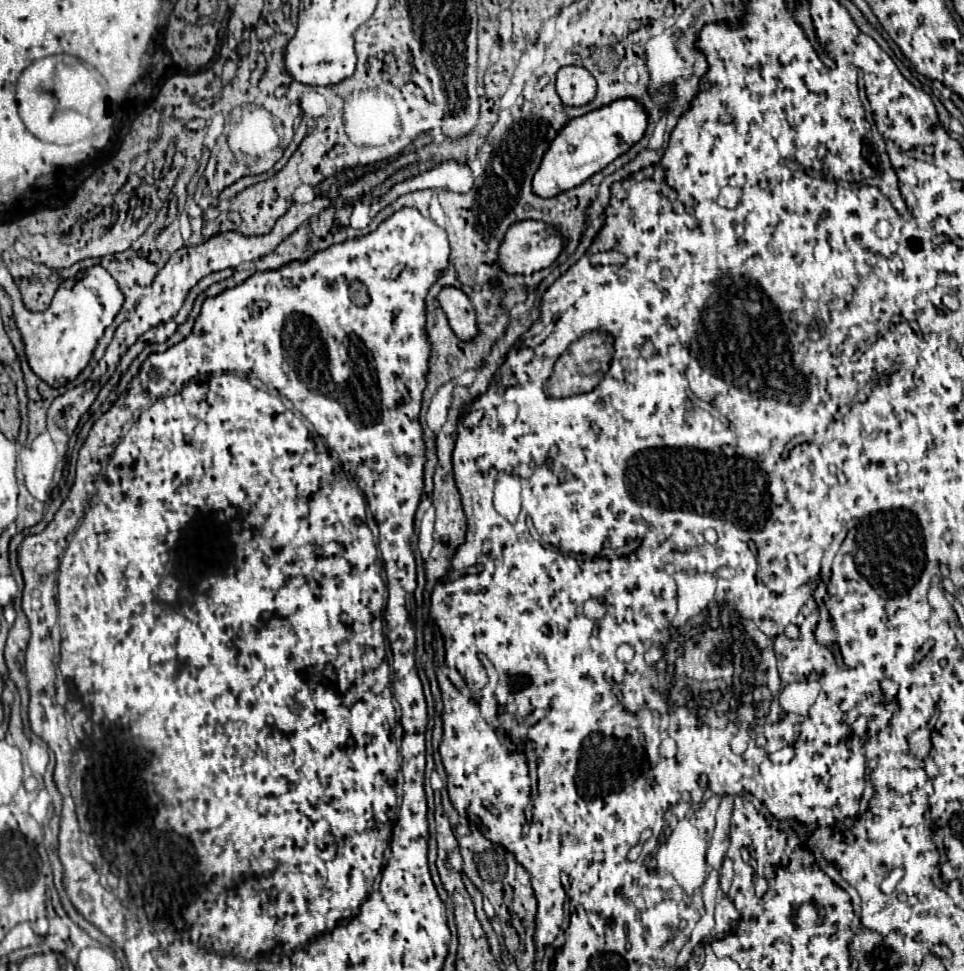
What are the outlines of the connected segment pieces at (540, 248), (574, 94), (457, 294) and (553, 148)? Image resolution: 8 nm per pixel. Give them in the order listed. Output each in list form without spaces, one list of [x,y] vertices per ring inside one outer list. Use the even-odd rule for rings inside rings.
[[[520,220],[506,230],[502,248],[498,248],[498,266],[508,274],[532,274],[536,270],[548,268],[562,252],[562,246],[564,238],[554,226],[548,226],[538,220]]]
[[[562,66],[556,74],[556,90],[566,106],[584,106],[596,96],[596,80],[582,66]]]
[[[444,286],[438,294],[438,302],[444,310],[444,314],[450,320],[452,330],[456,332],[458,338],[470,340],[478,332],[476,316],[474,316],[474,306],[470,304],[470,298],[454,286]]]
[[[622,98],[580,118],[568,120],[566,128],[562,128],[562,132],[558,132],[558,136],[550,142],[546,156],[542,156],[542,164],[538,166],[538,172],[532,180],[534,194],[550,198],[558,192],[566,192],[582,184],[592,174],[600,172],[606,164],[624,154],[632,144],[636,144],[644,136],[646,118],[648,116],[638,102],[634,102],[632,98]]]

